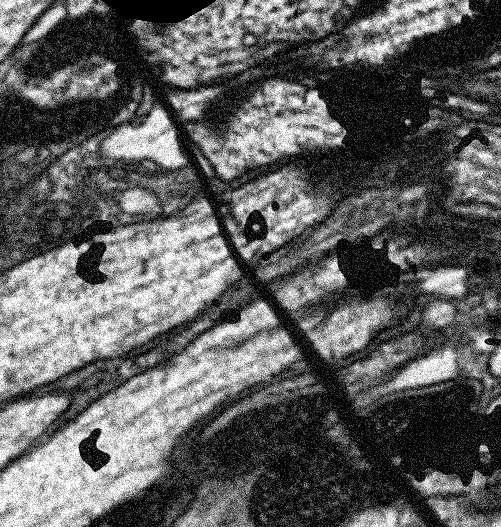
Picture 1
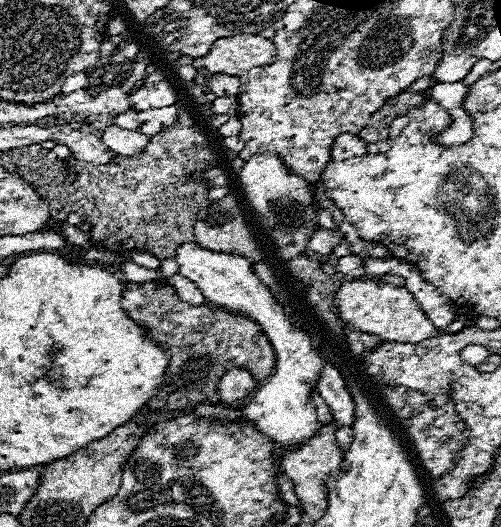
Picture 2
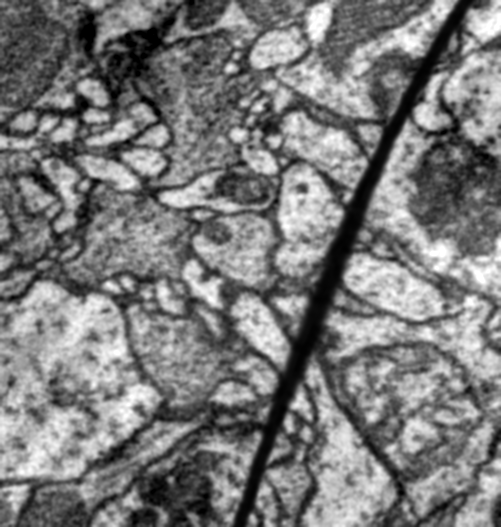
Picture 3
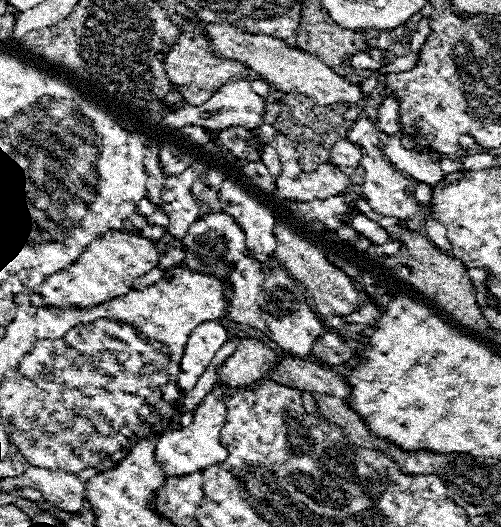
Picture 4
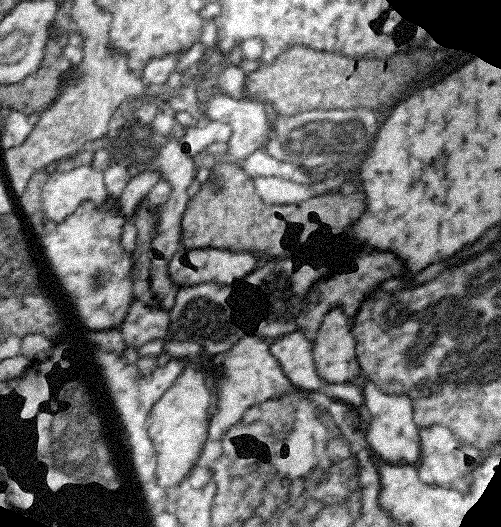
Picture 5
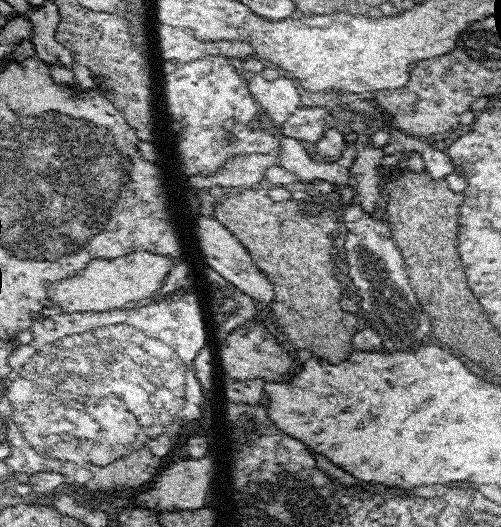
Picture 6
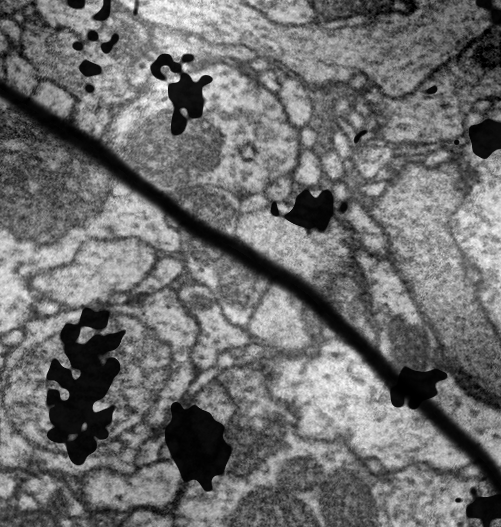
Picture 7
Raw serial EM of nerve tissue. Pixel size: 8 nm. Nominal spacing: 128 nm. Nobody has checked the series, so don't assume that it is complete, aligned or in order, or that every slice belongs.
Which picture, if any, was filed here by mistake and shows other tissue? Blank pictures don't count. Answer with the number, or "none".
1

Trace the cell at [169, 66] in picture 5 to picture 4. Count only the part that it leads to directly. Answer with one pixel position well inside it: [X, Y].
[389, 118]

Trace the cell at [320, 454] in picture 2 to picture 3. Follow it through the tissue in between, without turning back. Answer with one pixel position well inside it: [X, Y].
[290, 480]

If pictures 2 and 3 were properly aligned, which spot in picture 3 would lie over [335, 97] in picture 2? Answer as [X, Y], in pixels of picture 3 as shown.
[367, 93]

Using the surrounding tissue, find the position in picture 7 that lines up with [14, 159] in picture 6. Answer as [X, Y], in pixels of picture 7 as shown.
[19, 140]

